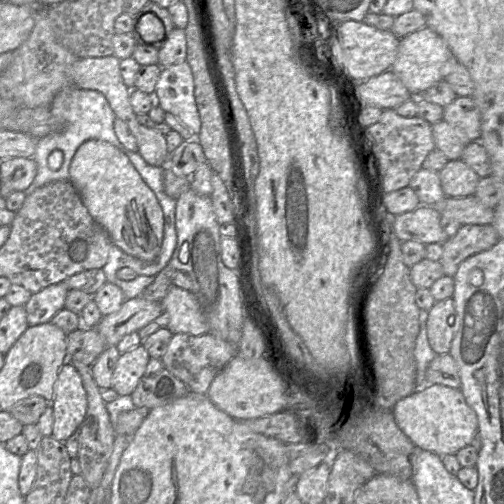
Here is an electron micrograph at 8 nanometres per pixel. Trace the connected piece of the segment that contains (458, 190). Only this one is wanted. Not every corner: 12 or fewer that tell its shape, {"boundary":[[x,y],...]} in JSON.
{"boundary":[[461,159],[439,172],[445,197],[475,193],[480,177]]}

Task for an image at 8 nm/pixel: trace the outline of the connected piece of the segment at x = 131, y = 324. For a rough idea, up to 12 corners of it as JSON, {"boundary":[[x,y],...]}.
{"boundary":[[136,297],[94,328],[106,347],[151,322],[163,325],[161,302]]}

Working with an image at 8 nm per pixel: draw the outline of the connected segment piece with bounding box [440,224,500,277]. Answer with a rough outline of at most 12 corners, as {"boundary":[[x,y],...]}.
{"boundary":[[492,224],[461,225],[442,244],[444,274],[465,259],[492,248]]}

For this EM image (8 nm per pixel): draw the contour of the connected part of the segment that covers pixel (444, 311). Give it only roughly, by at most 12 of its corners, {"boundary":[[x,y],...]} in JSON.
{"boundary":[[452,298],[427,314],[427,337],[437,355],[447,354],[455,335]]}

